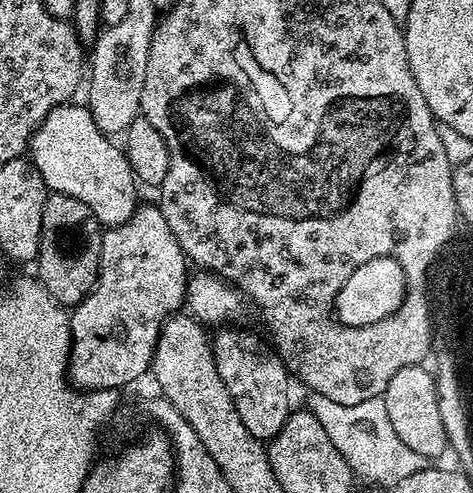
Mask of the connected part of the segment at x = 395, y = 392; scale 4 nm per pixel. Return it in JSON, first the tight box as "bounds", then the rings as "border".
{"bounds":[382,365,450,461],"border":[[[419,365],[400,369],[395,377],[392,377],[382,398],[397,436],[413,452],[420,453],[423,460],[434,461],[437,460],[434,458],[442,456],[444,451],[447,452],[450,446],[447,429],[443,423],[443,417],[440,415],[435,374],[424,368],[425,366]]]}

